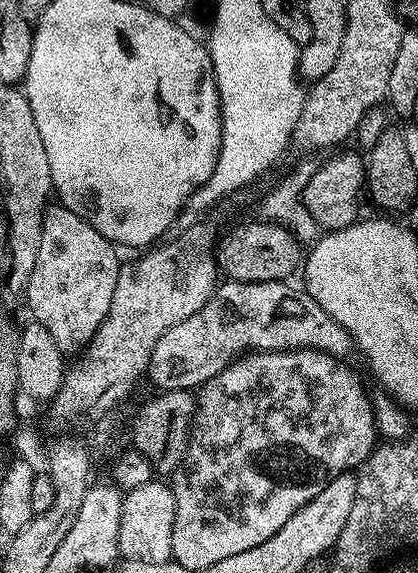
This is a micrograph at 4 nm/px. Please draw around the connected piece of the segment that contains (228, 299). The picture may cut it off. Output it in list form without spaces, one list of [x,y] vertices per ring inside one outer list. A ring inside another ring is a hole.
[[[224,280],[217,285],[216,290],[194,312],[194,316],[189,316],[187,320],[182,320],[182,324],[174,324],[154,344],[154,352],[148,361],[147,377],[152,377],[152,382],[157,387],[157,391],[166,390],[191,390],[203,386],[206,380],[218,376],[228,365],[235,362],[245,352],[255,352],[258,350],[320,350],[323,354],[332,354],[341,360],[347,359],[348,353],[353,353],[354,343],[352,337],[322,308],[308,291],[299,285],[291,286],[291,281],[282,282],[233,282]]]

